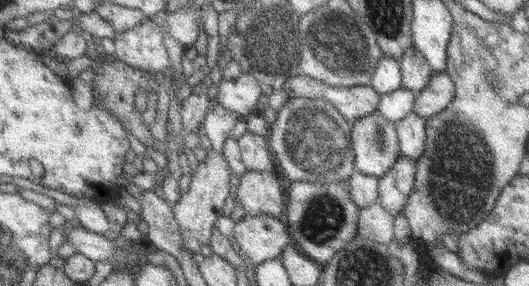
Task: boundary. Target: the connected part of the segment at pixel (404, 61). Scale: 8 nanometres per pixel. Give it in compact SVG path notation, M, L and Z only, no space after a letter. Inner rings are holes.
M413 48L403 52L398 62L400 88L413 94L419 93L427 84L431 70L425 60Z

